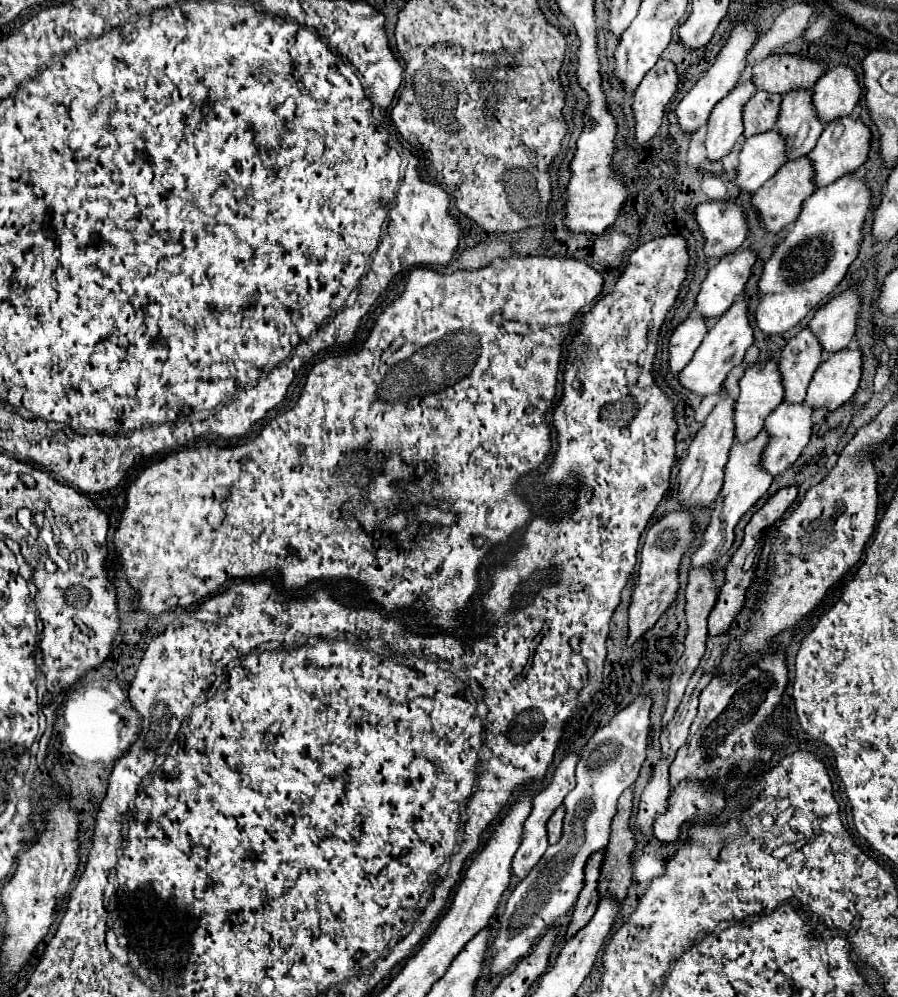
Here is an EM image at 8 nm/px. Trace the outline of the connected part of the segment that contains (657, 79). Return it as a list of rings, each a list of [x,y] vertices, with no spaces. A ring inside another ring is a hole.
[[[659,60],[641,80],[639,88],[633,92],[633,118],[635,118],[635,142],[649,142],[665,116],[665,104],[673,98],[679,84],[675,64]]]

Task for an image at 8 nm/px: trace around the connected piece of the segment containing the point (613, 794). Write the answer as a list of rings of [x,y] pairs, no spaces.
[[[639,696],[609,724],[599,728],[579,752],[577,786],[563,800],[563,836],[555,846],[547,848],[539,864],[511,892],[489,948],[489,980],[511,970],[511,966],[527,956],[539,942],[539,938],[575,906],[577,894],[583,884],[585,864],[591,854],[607,846],[617,798],[625,788],[633,786],[645,760],[649,736],[649,708],[651,700]]]

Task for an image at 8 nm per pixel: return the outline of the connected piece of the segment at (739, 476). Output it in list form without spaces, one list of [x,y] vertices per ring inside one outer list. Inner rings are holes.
[[[759,432],[759,436],[755,440],[751,440],[751,444],[733,444],[731,446],[729,462],[725,466],[725,484],[723,484],[719,498],[715,500],[715,508],[711,512],[711,522],[703,532],[701,546],[691,556],[691,568],[713,566],[733,546],[733,540],[735,540],[733,530],[735,530],[737,522],[769,490],[773,476],[767,476],[767,472],[763,472],[759,468],[759,450],[763,450],[763,444],[767,444],[767,434]]]

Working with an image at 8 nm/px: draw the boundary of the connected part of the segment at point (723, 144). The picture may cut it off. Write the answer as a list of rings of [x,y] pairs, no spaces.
[[[751,80],[737,84],[711,112],[707,122],[707,160],[715,162],[727,156],[739,136],[743,134],[743,104],[755,94],[755,84]]]

